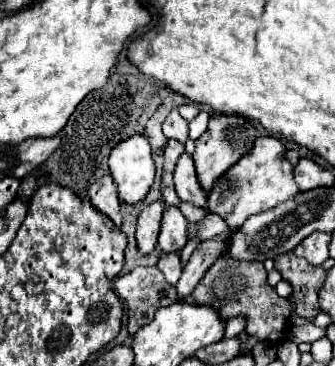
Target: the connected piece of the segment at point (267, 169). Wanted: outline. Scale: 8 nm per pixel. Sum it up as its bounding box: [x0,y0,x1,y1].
[207,137,299,229]

